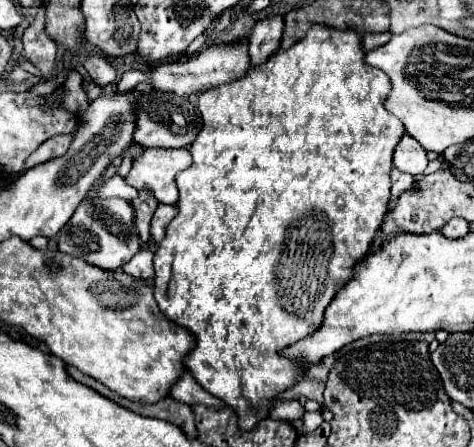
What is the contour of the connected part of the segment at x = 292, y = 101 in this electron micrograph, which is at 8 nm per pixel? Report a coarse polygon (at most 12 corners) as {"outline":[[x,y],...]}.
{"outline":[[357,29],[199,95],[155,299],[251,429],[389,209]]}

